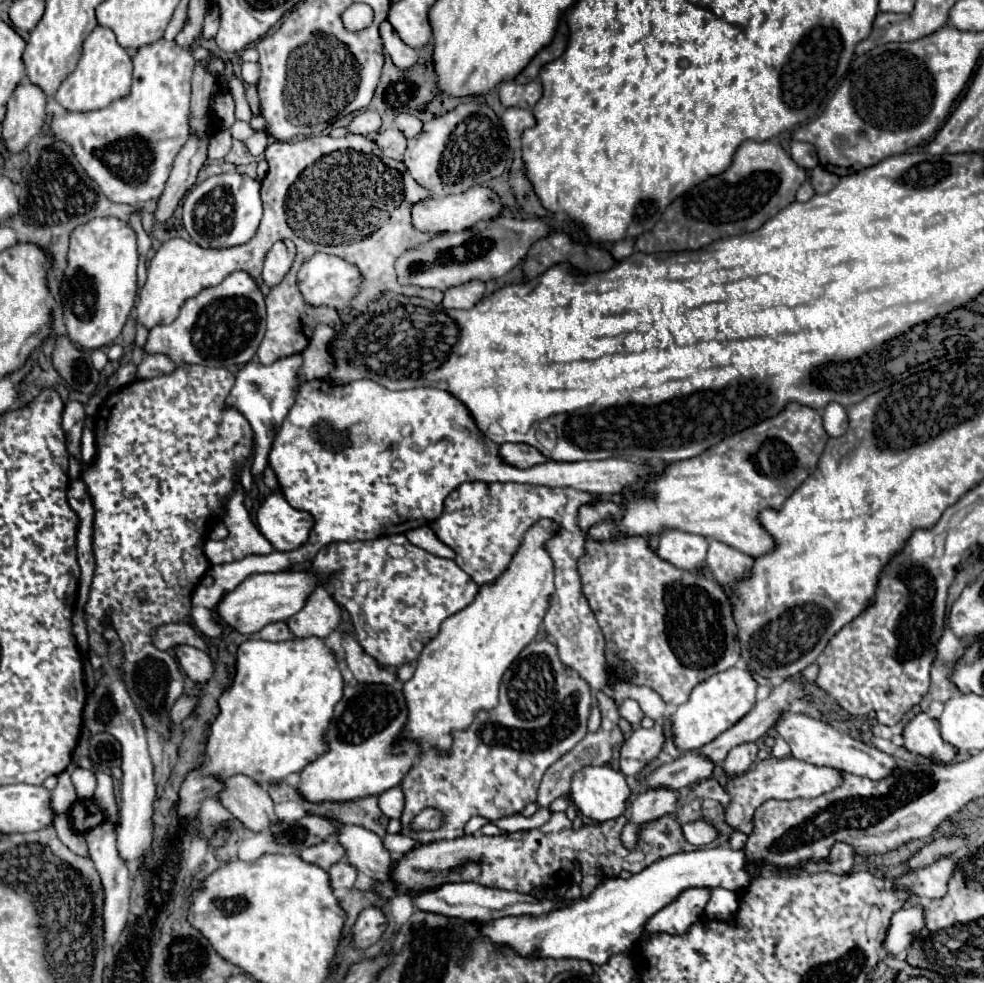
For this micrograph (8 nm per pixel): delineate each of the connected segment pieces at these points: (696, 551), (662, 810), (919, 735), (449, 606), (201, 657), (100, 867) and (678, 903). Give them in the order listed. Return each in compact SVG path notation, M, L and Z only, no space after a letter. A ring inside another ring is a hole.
M665 530L661 534L657 554L663 560L675 564L677 568L695 570L705 562L707 546L707 538L701 538L699 534L685 534L683 530Z
M647 790L647 792L639 794L631 804L629 822L621 832L623 844L627 848L633 848L637 842L637 828L663 814L675 812L679 800L681 800L679 790Z
M919 712L905 726L903 738L905 738L905 748L913 754L919 754L943 764L951 764L955 758L955 748L941 738L937 720L929 718L925 712Z
M391 534L363 542L329 544L317 552L311 570L327 578L333 588L333 598L351 614L357 642L371 658L377 660L381 668L399 668L403 664L415 662L421 656L423 646L439 634L441 622L471 604L479 590L469 574L465 574L453 560L429 554L427 550L411 544L403 534ZM389 544L407 546L407 554L403 558L391 558L387 554Z
M179 646L177 648L177 658L179 658L181 668L185 670L185 674L193 682L205 684L213 676L213 662L205 652L201 652L193 646Z
M103 822L101 826L91 828L85 834L87 846L89 846L89 856L101 876L103 882L103 890L105 890L105 904L103 904L103 940L105 940L105 948L113 946L113 942L117 942L117 938L121 936L121 930L125 928L127 922L127 914L129 914L129 894L131 894L131 874L129 868L125 866L125 862L119 858L117 854L117 846L115 846L115 824L111 822Z
M689 888L677 900L661 908L645 922L645 930L641 938L649 938L649 934L685 934L693 922L697 922L703 914L703 908L709 900L707 888Z

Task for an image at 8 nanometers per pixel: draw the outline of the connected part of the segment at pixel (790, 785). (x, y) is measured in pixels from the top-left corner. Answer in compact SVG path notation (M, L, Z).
M769 758L759 762L755 768L743 772L741 776L735 776L727 784L727 792L731 794L731 804L725 810L725 820L735 830L751 834L753 830L753 812L759 804L763 804L769 798L777 800L793 800L793 798L817 798L821 794L827 794L829 790L837 788L841 784L841 772L827 768L827 766L813 766L807 762L801 762L797 758Z

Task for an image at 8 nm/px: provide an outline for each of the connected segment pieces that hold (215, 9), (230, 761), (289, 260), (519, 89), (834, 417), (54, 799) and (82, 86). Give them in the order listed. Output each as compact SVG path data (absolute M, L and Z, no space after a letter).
M211 4L205 14L205 22L203 22L203 36L213 38L217 30L219 30L219 6Z
M305 638L305 640L289 640L289 642L265 642L265 640L247 640L239 646L237 650L237 674L235 674L235 680L231 684L229 690L225 690L219 698L219 716L215 718L213 726L211 726L211 734L209 734L209 740L207 740L207 748L205 748L205 756L207 760L199 766L199 768L193 768L187 778L183 780L181 784L181 790L179 790L179 802L177 802L177 816L179 818L185 818L187 824L189 824L189 830L191 834L199 834L199 826L201 826L201 818L199 818L199 812L201 812L201 802L213 798L217 800L217 790L221 790L221 782L217 782L217 778L231 778L233 774L245 774L249 778L253 778L255 782L261 782L263 786L265 784L271 784L273 782L281 782L285 780L285 776L289 776L291 772L301 772L309 762L313 762L313 758L319 758L321 756L321 750L325 750L325 730L333 718L333 708L335 704L341 700L341 694L343 694L343 676L339 672L339 666L337 666L337 658L331 650L325 648L323 640L321 638Z
M279 240L265 256L263 264L263 280L267 286L275 286L289 272L295 258L295 246L291 240Z
M533 80L523 86L517 82L503 82L499 86L499 98L505 108L519 106L519 108L531 110L537 104L537 100L541 98L541 82Z
M831 402L825 408L825 414L823 414L823 426L825 426L829 436L841 436L841 434L845 434L845 430L847 430L845 408L841 404L837 404L837 402Z
M71 762L69 768L65 768L61 774L59 774L59 784L51 790L51 800L49 800L49 806L53 810L53 814L65 814L69 810L69 806L75 802L77 794L75 794L75 788L73 788L73 782L71 782L71 774L73 770L77 768L75 762Z
M97 26L83 42L83 56L77 68L63 80L55 100L69 112L87 112L109 106L113 100L129 94L131 86L131 58L115 40L115 34L109 28Z

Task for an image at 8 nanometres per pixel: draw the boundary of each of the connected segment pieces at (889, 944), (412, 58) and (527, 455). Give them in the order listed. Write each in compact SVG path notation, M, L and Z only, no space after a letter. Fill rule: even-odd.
M921 904L895 912L885 938L885 950L889 954L901 954L917 938L917 930L921 930L921 926L925 926L925 918L921 918Z
M385 20L383 24L381 24L379 32L381 32L383 48L385 48L385 52L391 56L391 60L393 60L395 66L409 68L409 66L413 66L413 64L417 62L417 52L415 52L411 46L407 46L407 44L397 36L397 32L393 30L393 26L389 24L388 20Z
M503 444L501 450L499 450L501 458L517 468L531 468L535 464L541 464L541 462L547 462L547 458L533 446L525 446L525 444Z

